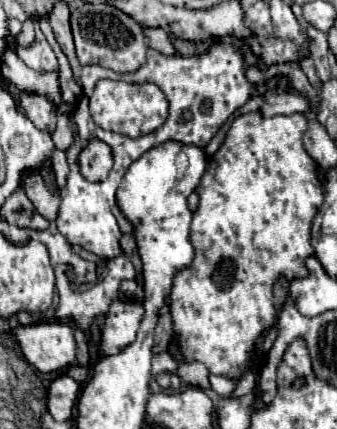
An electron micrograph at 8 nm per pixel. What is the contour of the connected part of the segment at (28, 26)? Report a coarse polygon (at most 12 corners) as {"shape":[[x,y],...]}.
{"shape":[[24,20],[18,46],[24,48],[34,44],[34,22]]}

